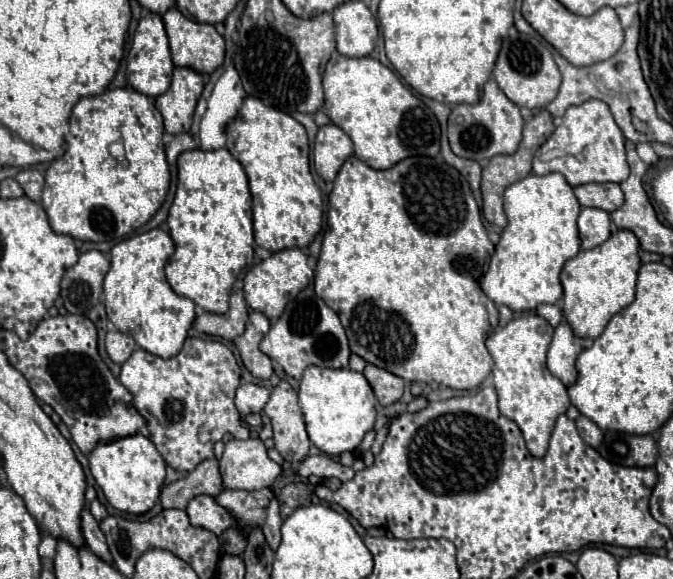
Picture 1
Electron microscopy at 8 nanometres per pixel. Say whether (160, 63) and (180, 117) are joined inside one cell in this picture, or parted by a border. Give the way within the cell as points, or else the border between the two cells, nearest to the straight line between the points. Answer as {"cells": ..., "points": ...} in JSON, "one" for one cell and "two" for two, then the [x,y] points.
{"cells":"two","points":[[154,99],[156,97],[159,97],[160,95],[163,95],[170,88],[175,66]]}

